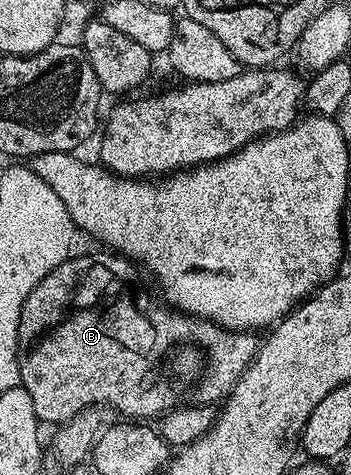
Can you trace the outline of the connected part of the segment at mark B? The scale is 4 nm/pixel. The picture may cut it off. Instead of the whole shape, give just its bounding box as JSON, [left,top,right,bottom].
[19,251,261,423]

